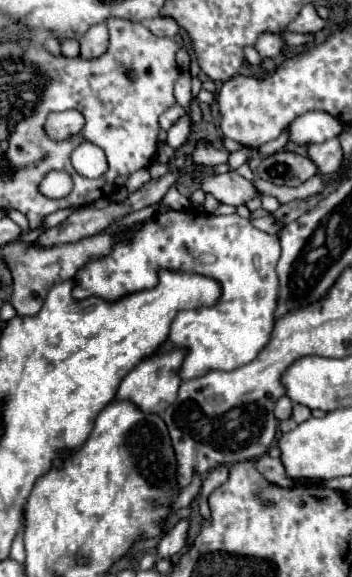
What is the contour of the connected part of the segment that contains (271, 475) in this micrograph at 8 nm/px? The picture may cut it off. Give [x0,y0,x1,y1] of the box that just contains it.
[254,454,319,488]

